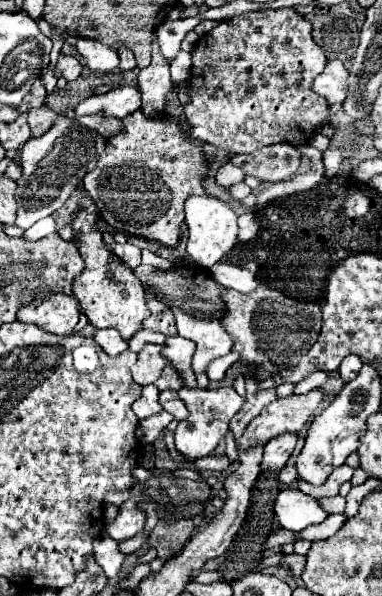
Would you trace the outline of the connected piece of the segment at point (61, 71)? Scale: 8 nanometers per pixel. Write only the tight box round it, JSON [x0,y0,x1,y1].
[54,55,82,81]

